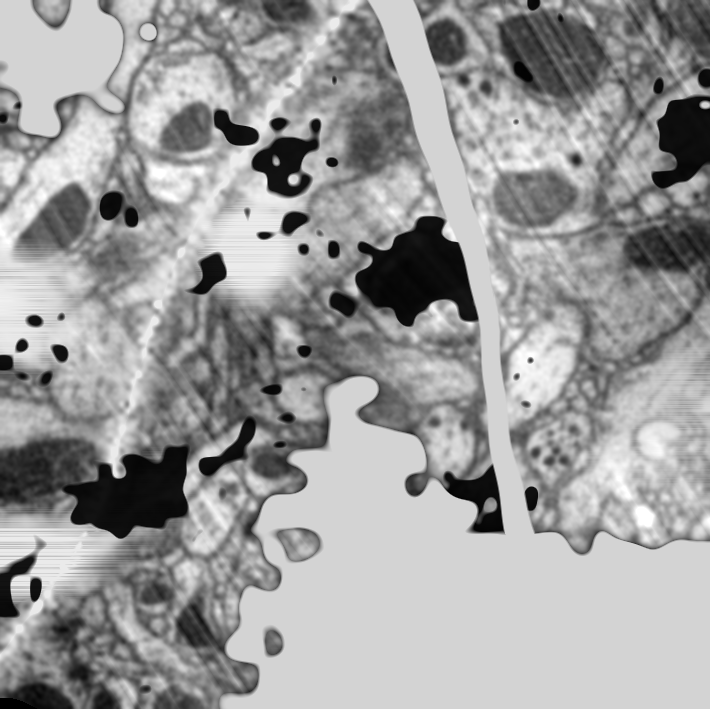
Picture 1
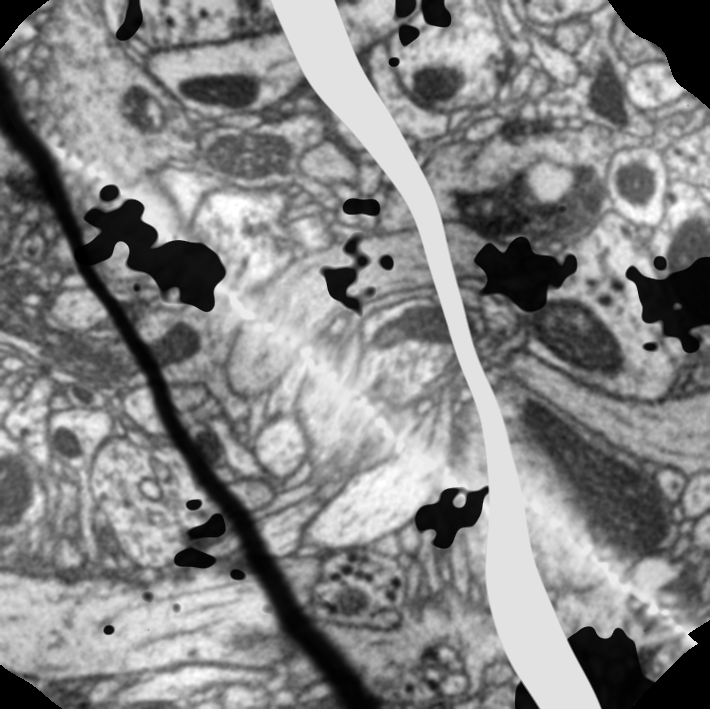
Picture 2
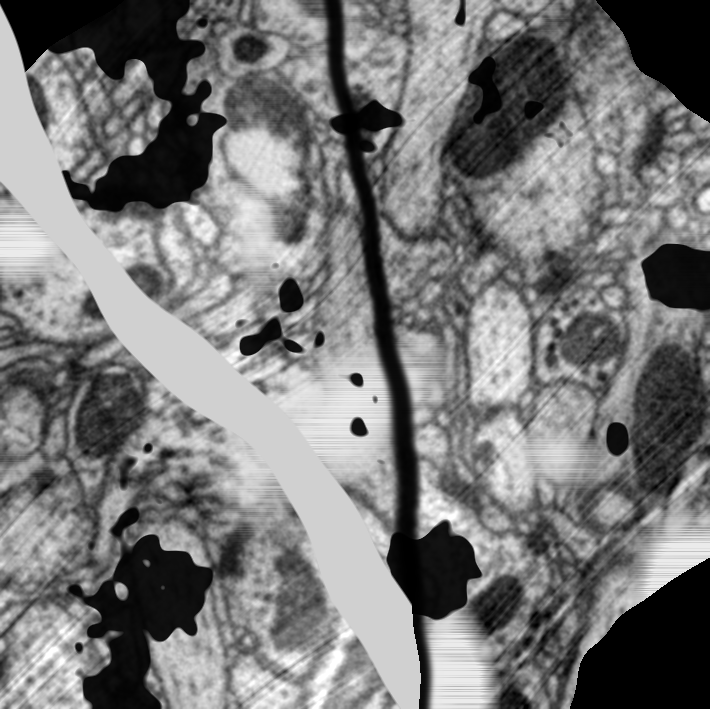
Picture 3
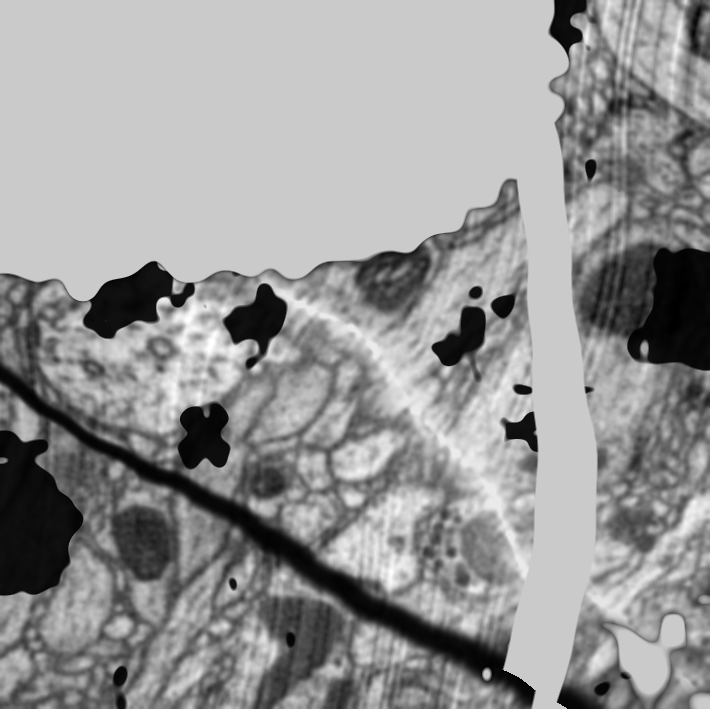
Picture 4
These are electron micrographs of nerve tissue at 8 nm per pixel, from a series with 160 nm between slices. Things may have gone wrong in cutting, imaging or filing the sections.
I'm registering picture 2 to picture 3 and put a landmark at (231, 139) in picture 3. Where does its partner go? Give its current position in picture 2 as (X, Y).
(550, 166)

